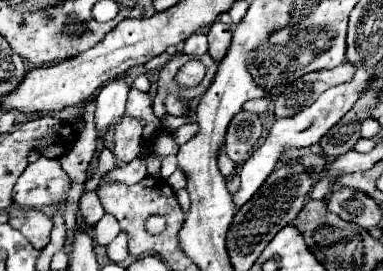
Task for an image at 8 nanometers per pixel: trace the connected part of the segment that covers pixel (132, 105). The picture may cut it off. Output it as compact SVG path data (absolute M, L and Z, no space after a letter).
M132 89L130 91L130 97L128 97L128 105L126 105L126 115L130 117L136 117L136 119L144 119L146 125L148 125L148 135L156 133L160 129L160 121L156 119L154 111L152 111L152 97L150 93L142 93L138 89Z

